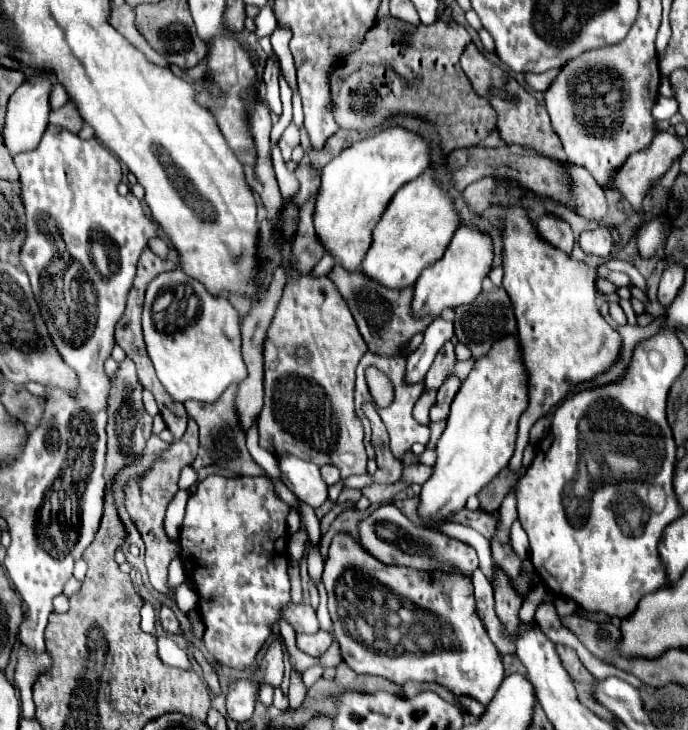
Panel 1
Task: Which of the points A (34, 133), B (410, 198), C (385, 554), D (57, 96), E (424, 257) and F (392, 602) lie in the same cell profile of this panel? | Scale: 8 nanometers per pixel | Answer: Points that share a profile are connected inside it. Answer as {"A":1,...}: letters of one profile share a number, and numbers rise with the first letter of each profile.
{"A":1,"B":2,"C":3,"D":4,"E":2,"F":5}

